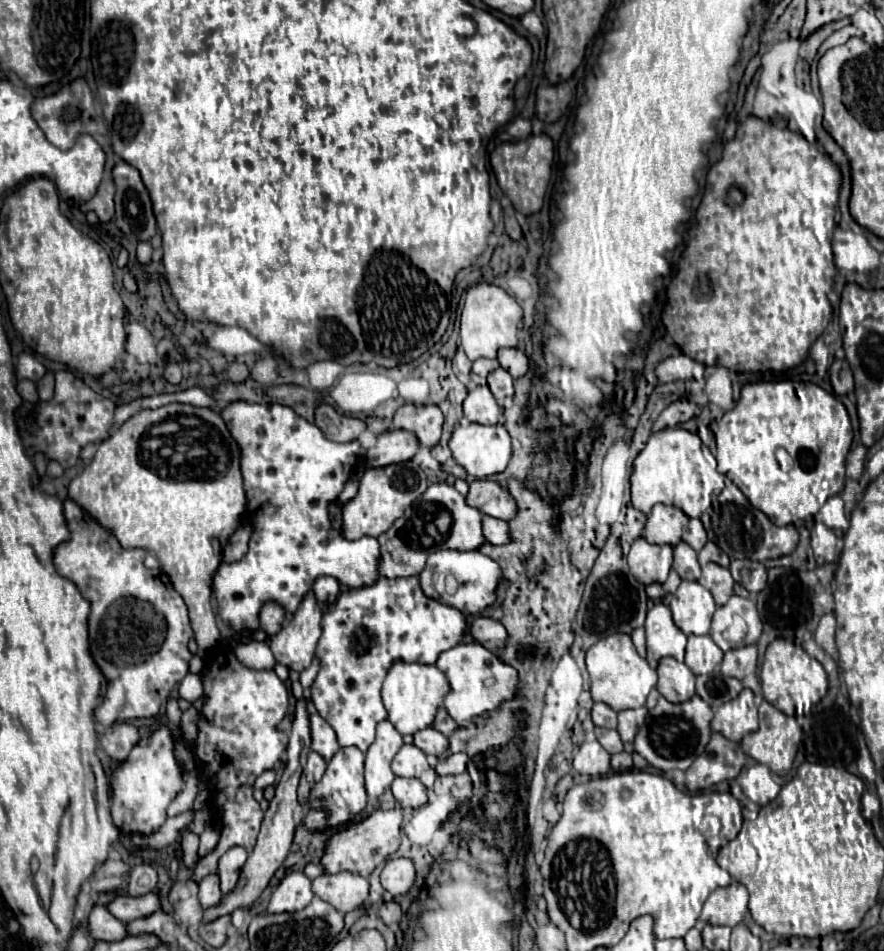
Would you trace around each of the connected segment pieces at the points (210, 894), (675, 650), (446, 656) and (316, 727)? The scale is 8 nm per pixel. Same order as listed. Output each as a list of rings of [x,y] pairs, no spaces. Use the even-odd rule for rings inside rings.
[[[217,874],[205,876],[205,878],[199,882],[199,902],[201,902],[201,908],[203,908],[203,910],[213,908],[215,904],[219,904],[219,900],[221,900],[219,876],[217,876]]]
[[[655,604],[647,612],[645,634],[647,634],[647,662],[651,668],[657,668],[657,662],[665,656],[683,660],[687,636],[673,624],[669,606]]]
[[[477,642],[459,644],[451,650],[445,650],[437,660],[437,668],[447,676],[451,684],[451,692],[445,696],[445,708],[457,724],[463,724],[485,712],[491,712],[499,708],[503,702],[515,700],[519,696],[517,694],[517,686],[519,686],[517,670],[501,662],[495,652],[487,650],[485,646]]]
[[[315,710],[309,712],[309,722],[311,722],[311,750],[319,752],[329,762],[339,750],[335,732]]]

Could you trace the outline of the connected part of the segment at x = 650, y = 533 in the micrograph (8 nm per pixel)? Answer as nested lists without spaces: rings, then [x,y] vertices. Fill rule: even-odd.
[[[657,504],[647,516],[643,538],[649,540],[649,544],[675,546],[677,542],[681,542],[681,532],[687,522],[689,518],[679,508]]]

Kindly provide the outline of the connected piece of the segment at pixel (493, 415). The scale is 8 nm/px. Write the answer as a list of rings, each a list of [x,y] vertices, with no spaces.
[[[475,386],[467,394],[463,402],[463,412],[467,420],[477,424],[497,424],[501,418],[501,408],[487,386]]]

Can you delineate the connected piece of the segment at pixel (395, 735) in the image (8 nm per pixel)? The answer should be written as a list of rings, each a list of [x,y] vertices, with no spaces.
[[[389,720],[381,722],[377,726],[377,738],[365,754],[365,790],[371,798],[379,798],[393,782],[395,774],[391,772],[391,762],[401,746],[403,738],[393,724]]]

